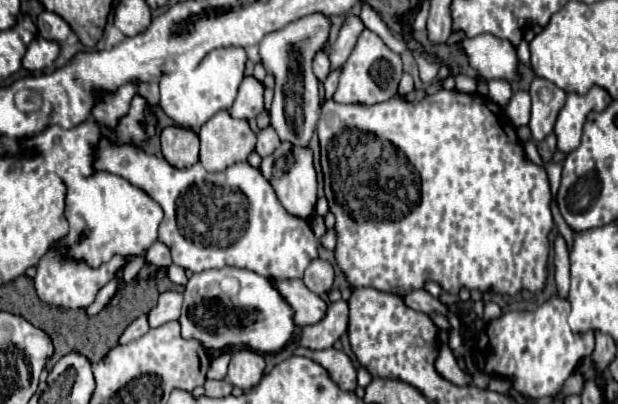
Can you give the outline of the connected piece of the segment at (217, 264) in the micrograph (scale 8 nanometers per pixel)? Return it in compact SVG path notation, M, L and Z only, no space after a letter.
M102 136L94 148L94 170L106 170L116 176L126 178L130 184L142 188L152 200L156 200L164 210L164 220L158 228L158 240L166 244L172 252L172 262L190 270L194 274L212 268L244 268L262 276L274 276L278 280L302 278L306 266L318 258L318 238L314 236L308 220L294 218L282 210L274 188L258 168L246 162L234 164L222 172L206 172L206 168L196 162L188 168L176 168L164 158L146 154L134 144L116 144L112 138Z

